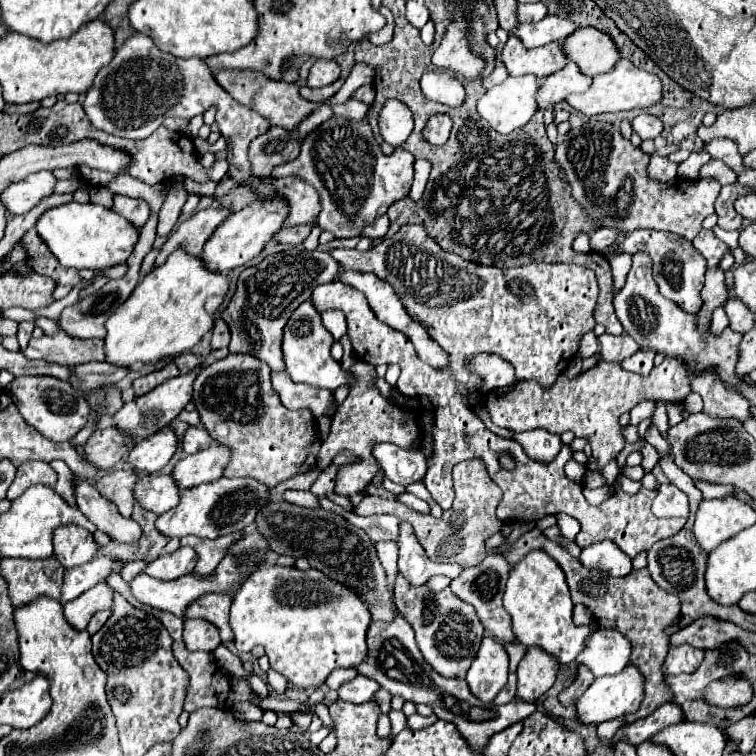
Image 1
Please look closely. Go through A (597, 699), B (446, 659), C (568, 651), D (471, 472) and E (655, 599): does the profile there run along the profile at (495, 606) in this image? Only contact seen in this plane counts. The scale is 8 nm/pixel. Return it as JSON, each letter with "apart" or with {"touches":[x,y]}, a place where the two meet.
{"A":"apart","B":{"touches":[471,605]},"C":{"touches":[505,608]},"D":{"touches":[477,564]},"E":{"touches":[506,559]}}

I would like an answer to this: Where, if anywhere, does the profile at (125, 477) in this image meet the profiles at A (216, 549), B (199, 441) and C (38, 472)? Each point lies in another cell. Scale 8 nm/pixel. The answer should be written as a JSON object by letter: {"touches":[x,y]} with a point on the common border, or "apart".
{"A":"apart","B":"apart","C":"apart"}

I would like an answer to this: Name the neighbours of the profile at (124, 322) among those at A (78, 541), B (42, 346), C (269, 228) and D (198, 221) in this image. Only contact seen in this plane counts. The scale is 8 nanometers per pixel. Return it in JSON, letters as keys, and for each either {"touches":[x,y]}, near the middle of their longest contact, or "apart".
{"A":"apart","B":{"touches":[102,350]},"C":{"touches":[210,269]},"D":{"touches":[174,251]}}

